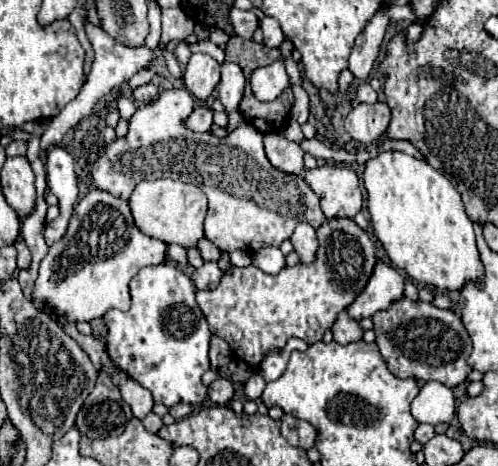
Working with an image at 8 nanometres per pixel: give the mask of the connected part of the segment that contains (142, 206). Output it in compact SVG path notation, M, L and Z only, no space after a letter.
M162 178L154 182L140 182L132 196L130 196L130 210L134 216L134 222L140 232L146 236L164 240L168 244L180 244L180 246L196 246L200 238L204 238L204 216L208 210L208 200L204 192L194 184L184 184L178 180Z

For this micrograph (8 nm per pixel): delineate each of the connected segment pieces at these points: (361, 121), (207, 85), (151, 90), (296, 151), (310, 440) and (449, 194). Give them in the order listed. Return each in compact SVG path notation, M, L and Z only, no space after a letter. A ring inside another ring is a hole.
M384 102L376 104L358 104L344 120L344 128L348 134L362 142L362 144L372 144L376 142L388 128L390 124L390 108Z
M196 52L190 56L184 72L184 84L194 98L206 102L212 96L218 80L220 80L220 66L210 54Z
M150 82L150 84L144 84L144 86L140 86L140 88L136 88L134 90L134 98L138 100L138 102L144 102L144 104L148 104L150 100L154 100L158 96L158 88Z
M266 134L264 148L270 164L286 174L300 174L304 168L304 150L300 144L282 138L280 134Z
M290 414L282 416L282 436L292 446L298 446L304 450L310 450L316 446L316 428Z
M382 152L374 160L366 162L364 186L368 192L368 212L376 238L382 242L394 268L406 272L414 282L430 286L440 292L462 290L464 284L482 284L482 260L476 248L474 222L466 216L458 190L434 170L426 160L418 160L404 152Z

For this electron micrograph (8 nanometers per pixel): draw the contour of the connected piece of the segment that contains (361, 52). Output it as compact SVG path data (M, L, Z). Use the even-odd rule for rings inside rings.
M382 8L372 20L370 24L360 32L352 54L350 54L350 66L348 70L354 74L356 80L368 80L374 62L378 58L384 34L386 34L386 26L388 26L388 14L386 8Z

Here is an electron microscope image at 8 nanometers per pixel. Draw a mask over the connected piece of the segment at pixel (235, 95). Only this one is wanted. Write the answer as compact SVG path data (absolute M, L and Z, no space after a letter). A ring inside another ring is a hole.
M224 62L222 80L218 84L218 98L224 104L226 114L230 114L232 110L238 110L242 92L244 92L244 74L242 74L240 66L236 66L232 62Z

